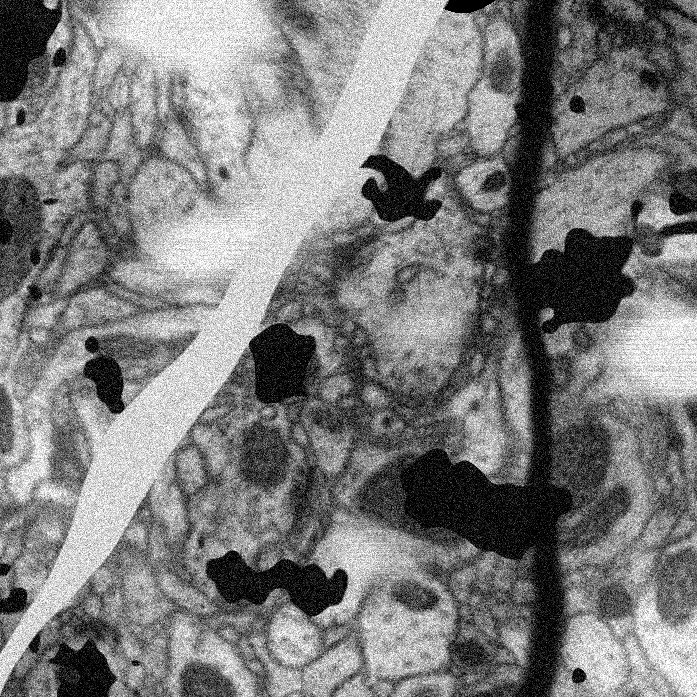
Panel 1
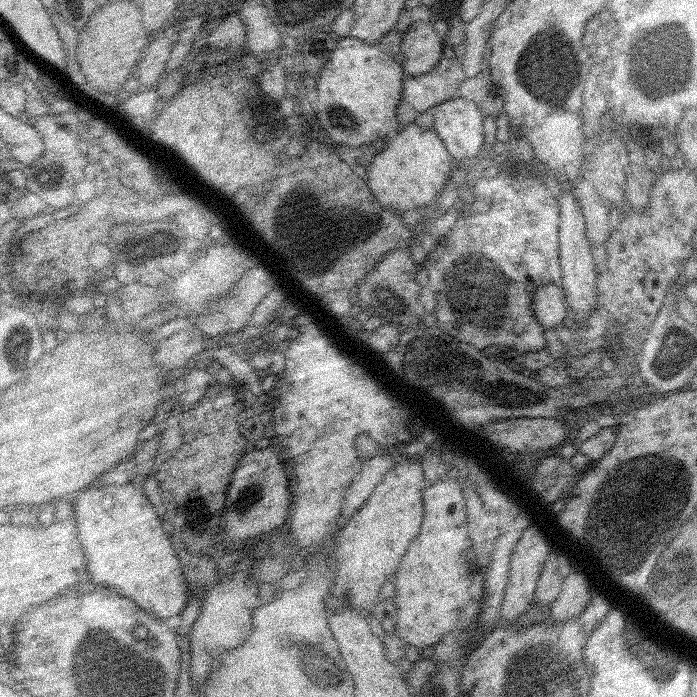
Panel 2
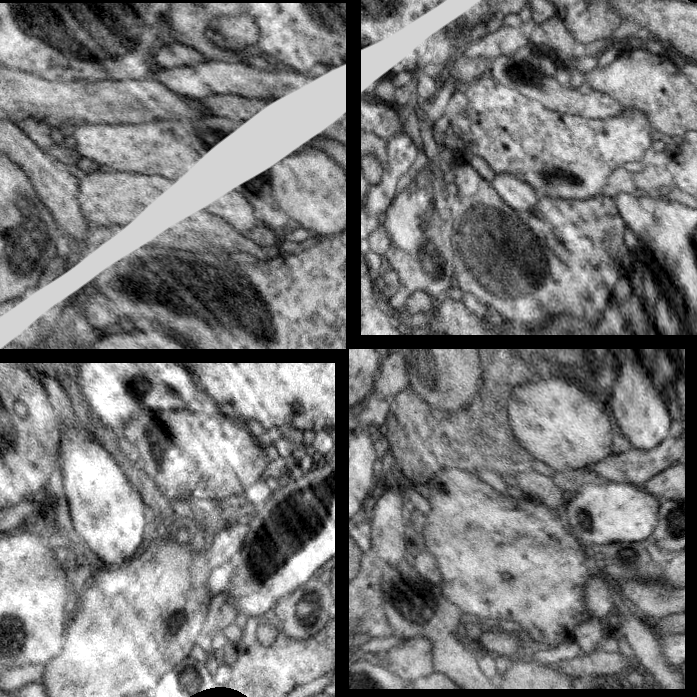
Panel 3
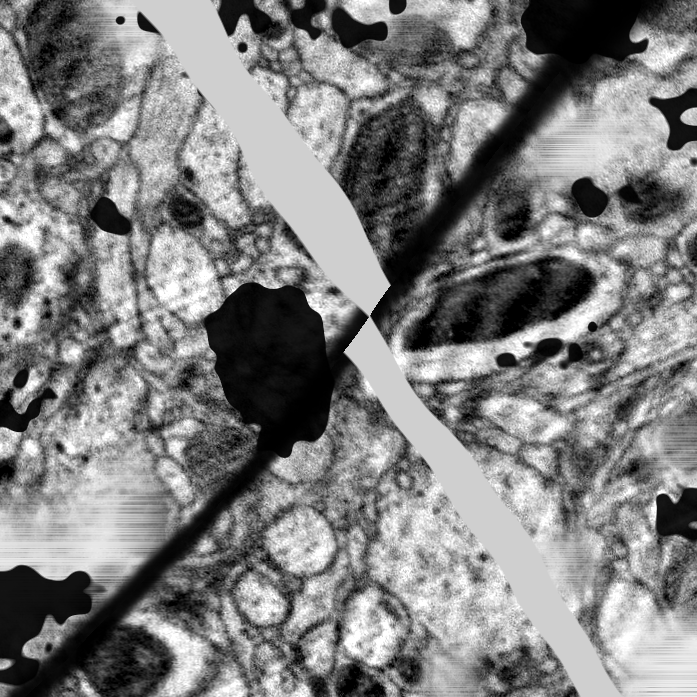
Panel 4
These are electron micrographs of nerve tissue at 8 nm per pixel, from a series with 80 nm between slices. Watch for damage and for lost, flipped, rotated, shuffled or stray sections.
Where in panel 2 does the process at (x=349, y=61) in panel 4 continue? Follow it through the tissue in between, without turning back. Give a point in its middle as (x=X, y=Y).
(x=379, y=689)

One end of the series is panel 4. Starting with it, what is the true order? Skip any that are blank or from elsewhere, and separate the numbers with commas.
4, 3, 2, 1

